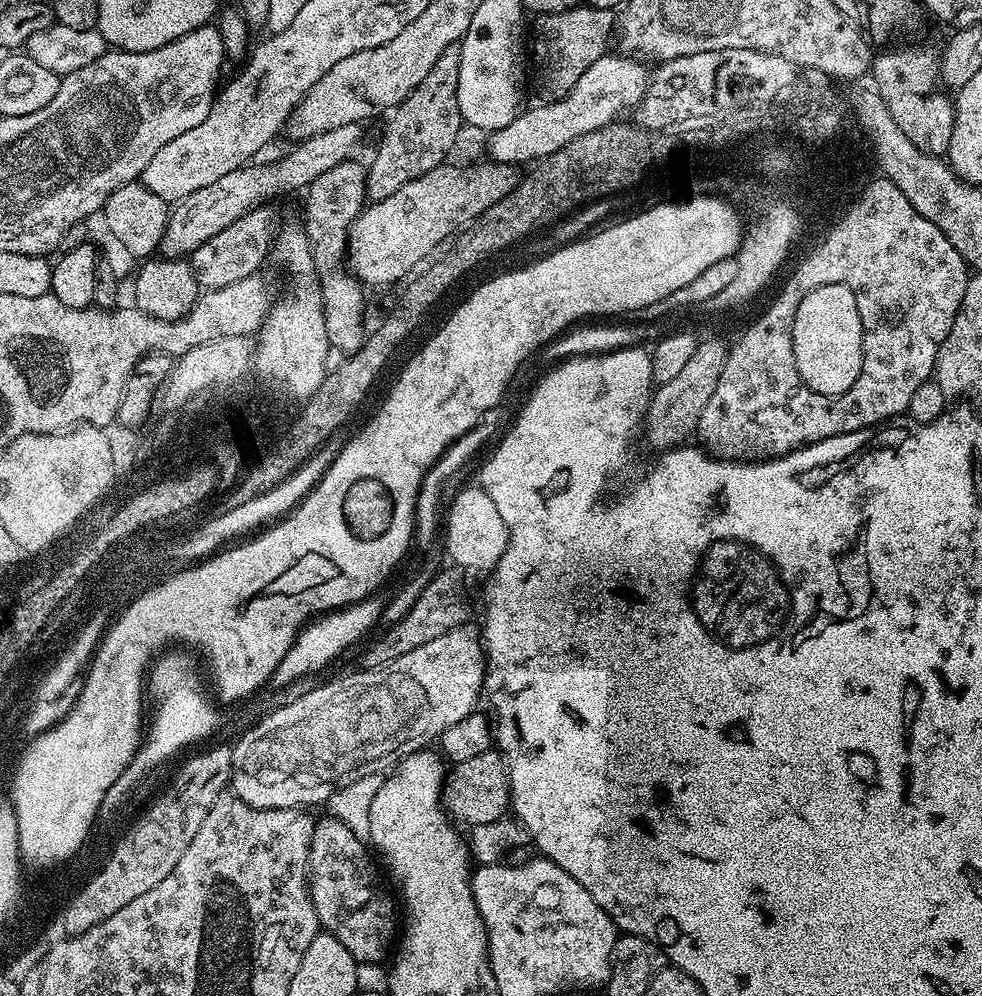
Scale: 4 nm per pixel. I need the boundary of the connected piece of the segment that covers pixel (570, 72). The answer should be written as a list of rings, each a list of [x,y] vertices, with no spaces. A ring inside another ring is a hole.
[[[581,6],[562,10],[561,12],[545,12],[535,17],[536,25],[530,28],[530,64],[536,67],[536,84],[540,87],[540,92],[545,101],[561,100],[567,96],[568,92],[609,51],[608,39],[613,39],[614,29],[618,24],[618,16],[610,8],[593,8],[591,6]]]

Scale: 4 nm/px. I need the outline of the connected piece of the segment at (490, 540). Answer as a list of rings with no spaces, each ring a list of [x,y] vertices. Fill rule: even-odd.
[[[464,488],[452,500],[448,508],[448,532],[446,528],[446,550],[453,565],[461,569],[485,568],[491,570],[502,558],[508,545],[508,527],[498,514],[498,506],[490,502],[483,488]]]

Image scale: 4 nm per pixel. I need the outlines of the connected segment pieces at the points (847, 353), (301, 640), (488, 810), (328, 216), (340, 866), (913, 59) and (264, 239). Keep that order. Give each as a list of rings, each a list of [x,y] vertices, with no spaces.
[[[828,283],[807,293],[795,315],[792,341],[799,376],[815,393],[840,396],[857,381],[863,364],[863,313],[856,311],[855,295],[842,283]]]
[[[376,599],[359,600],[357,604],[337,608],[305,624],[290,646],[290,650],[286,650],[286,658],[282,658],[282,662],[278,662],[278,666],[273,670],[271,687],[284,688],[287,684],[310,675],[311,672],[322,671],[335,656],[342,655],[355,640],[362,639],[381,619],[385,601]]]
[[[489,750],[452,764],[444,781],[442,804],[453,821],[465,826],[505,819],[510,808],[508,770],[499,751]]]
[[[353,158],[326,170],[319,178],[310,182],[304,196],[304,224],[302,230],[309,239],[313,262],[323,291],[326,330],[333,349],[346,346],[347,353],[353,354],[365,344],[364,292],[359,280],[345,271],[348,251],[348,231],[352,223],[366,207],[367,174],[364,164]]]
[[[324,814],[314,826],[312,841],[308,847],[308,893],[314,902],[314,910],[320,919],[320,927],[329,932],[361,965],[376,964],[379,960],[387,961],[390,949],[398,936],[398,908],[392,905],[390,897],[384,893],[380,880],[376,877],[376,868],[368,857],[369,849],[364,849],[365,841],[342,823],[337,816]]]
[[[912,44],[909,48],[896,48],[875,57],[870,69],[871,79],[876,79],[875,91],[886,102],[894,122],[902,126],[902,134],[914,142],[923,152],[943,157],[950,146],[950,134],[954,134],[956,110],[954,100],[941,90],[941,53],[924,44]]]
[[[261,206],[251,208],[246,214],[242,214],[242,218],[238,218],[236,222],[230,222],[227,232],[222,234],[214,234],[214,238],[209,238],[206,242],[202,242],[202,246],[198,246],[198,250],[194,250],[190,257],[192,265],[192,273],[194,278],[200,283],[201,289],[221,288],[222,286],[230,286],[233,282],[239,282],[241,278],[250,278],[257,275],[261,271],[260,267],[264,264],[264,259],[269,259],[272,251],[274,227],[272,223],[276,220],[276,212],[272,206]]]

